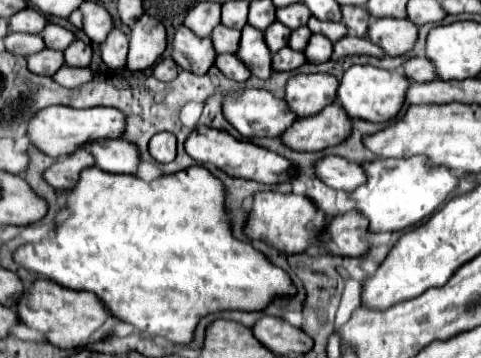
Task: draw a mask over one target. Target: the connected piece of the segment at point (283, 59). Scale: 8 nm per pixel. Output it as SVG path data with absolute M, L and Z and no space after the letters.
M285 48L285 50L279 50L277 54L273 54L273 68L277 72L293 72L293 70L301 68L303 64L307 64L307 58L303 52Z

